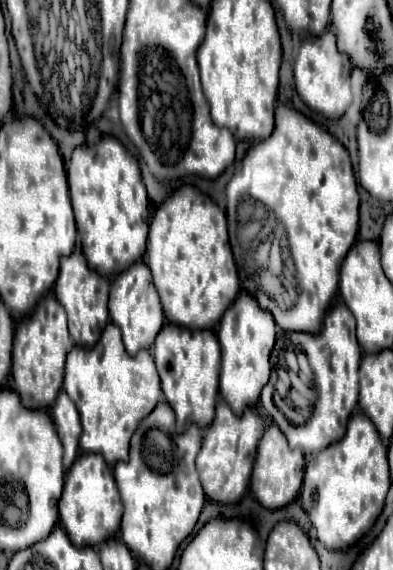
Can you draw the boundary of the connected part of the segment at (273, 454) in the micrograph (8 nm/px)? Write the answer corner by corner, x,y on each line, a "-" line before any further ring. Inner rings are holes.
270,424
258,444
258,456
252,472
252,492
256,500
270,510
290,504
300,492
304,478
304,464
306,464
304,454
298,452
298,448
290,448
286,444
286,436
282,436
282,430
276,424

